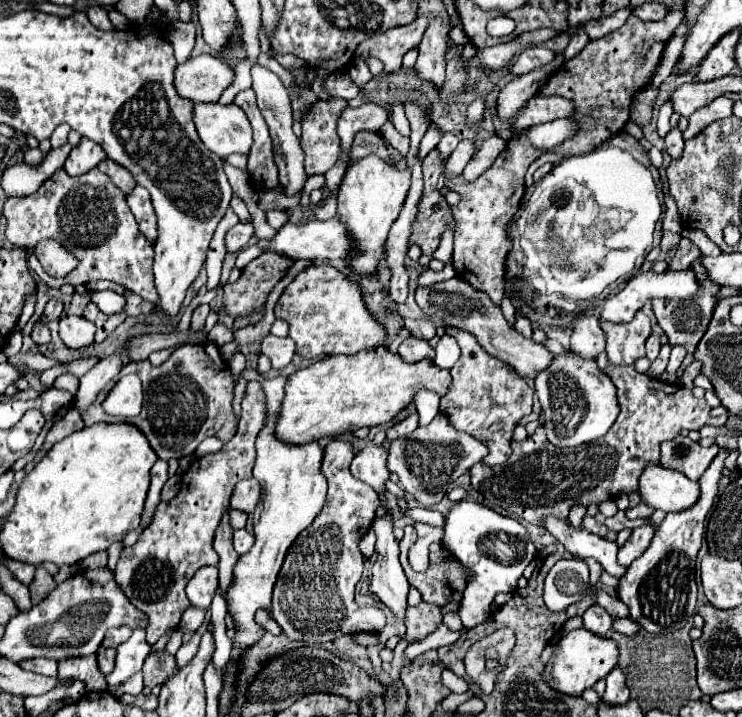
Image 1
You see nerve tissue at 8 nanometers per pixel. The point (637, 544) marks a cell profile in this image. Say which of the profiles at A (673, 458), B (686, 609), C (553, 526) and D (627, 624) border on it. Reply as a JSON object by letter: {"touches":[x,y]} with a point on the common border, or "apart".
{"A":"apart","B":{"touches":[644,551]},"C":{"touches":[617,560]},"D":"apart"}

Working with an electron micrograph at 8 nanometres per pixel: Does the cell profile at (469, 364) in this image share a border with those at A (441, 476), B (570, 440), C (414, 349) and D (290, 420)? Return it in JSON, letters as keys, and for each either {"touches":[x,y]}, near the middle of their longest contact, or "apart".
{"A":{"touches":[467,433]},"B":{"touches":[534,390]},"C":"apart","D":{"touches":[450,385]}}

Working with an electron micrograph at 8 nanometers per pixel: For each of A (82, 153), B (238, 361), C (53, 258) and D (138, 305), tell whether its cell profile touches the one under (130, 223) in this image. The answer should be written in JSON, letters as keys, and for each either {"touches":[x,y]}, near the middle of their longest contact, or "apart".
{"A":{"touches":[78,175]},"B":"apart","C":{"touches":[65,247]},"D":{"touches":[141,297]}}

